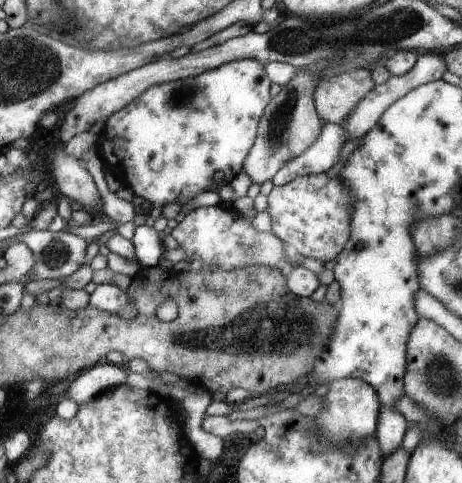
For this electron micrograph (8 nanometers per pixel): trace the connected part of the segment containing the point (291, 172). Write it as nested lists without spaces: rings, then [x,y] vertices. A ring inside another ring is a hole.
[[[325,123],[316,142],[276,172],[273,184],[281,187],[295,178],[326,172],[344,146],[346,141],[343,138],[342,125]]]

